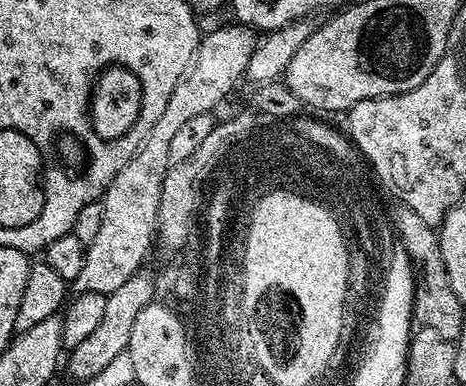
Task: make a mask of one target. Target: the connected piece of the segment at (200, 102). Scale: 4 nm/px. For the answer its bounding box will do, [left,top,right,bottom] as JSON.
[72,25,256,296]

